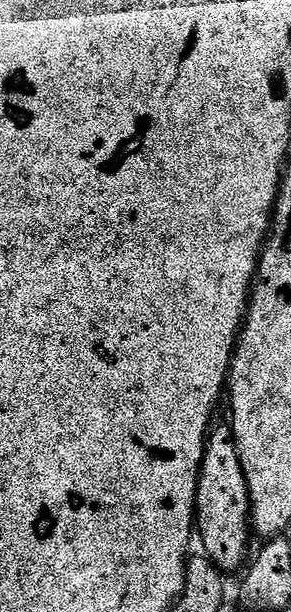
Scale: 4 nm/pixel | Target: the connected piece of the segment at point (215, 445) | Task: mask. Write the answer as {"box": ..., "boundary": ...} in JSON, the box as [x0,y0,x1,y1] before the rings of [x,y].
{"box":[195,425,253,571],"boundary":[[[216,425],[207,435],[207,447],[201,460],[201,472],[195,497],[195,526],[197,538],[203,541],[202,553],[218,566],[220,571],[235,570],[246,563],[247,541],[253,538],[249,521],[251,501],[243,475],[243,465],[237,456],[235,437],[230,425]]]}

